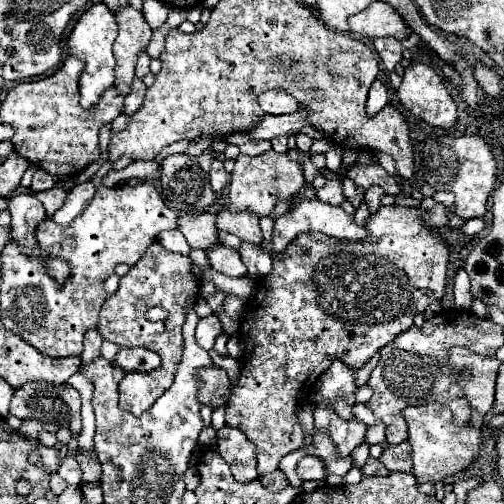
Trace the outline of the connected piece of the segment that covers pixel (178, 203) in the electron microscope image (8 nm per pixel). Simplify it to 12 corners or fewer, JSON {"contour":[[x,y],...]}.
{"contour":[[170,155],[162,161],[160,187],[170,209],[204,213],[214,203],[210,163]]}

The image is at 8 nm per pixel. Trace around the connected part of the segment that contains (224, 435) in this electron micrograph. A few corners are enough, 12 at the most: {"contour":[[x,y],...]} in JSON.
{"contour":[[224,425],[216,449],[236,481],[258,479],[254,443]]}

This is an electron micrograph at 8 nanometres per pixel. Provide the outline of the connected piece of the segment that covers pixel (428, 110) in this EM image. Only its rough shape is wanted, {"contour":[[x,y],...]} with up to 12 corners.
{"contour":[[426,63],[406,67],[400,103],[432,127],[456,127],[456,103]]}

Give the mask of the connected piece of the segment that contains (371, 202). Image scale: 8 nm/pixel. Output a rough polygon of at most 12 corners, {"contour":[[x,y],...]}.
{"contour":[[368,187],[364,193],[364,203],[370,213],[378,213],[382,187]]}

